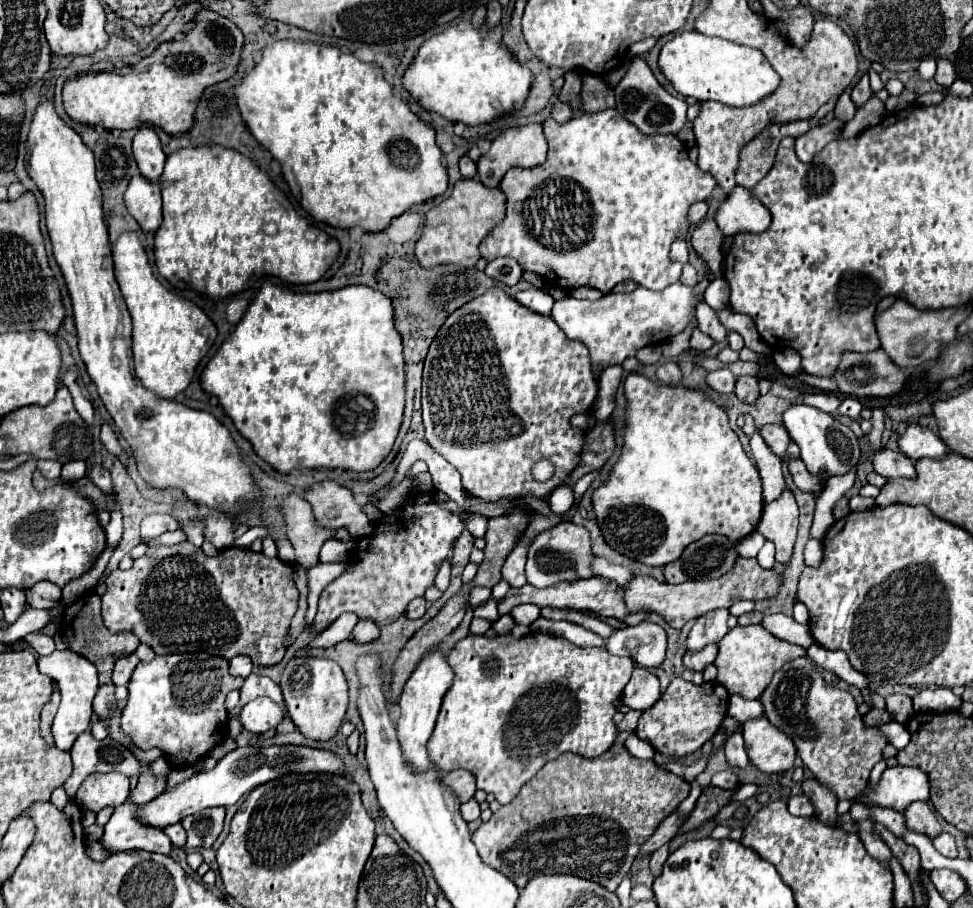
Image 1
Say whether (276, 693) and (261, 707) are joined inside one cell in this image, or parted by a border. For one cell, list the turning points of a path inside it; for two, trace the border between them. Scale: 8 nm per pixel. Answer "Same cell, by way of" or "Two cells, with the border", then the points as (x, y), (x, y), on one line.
Two cells, with the border (237, 717), (250, 700), (255, 700), (259, 697), (270, 697), (286, 712)

